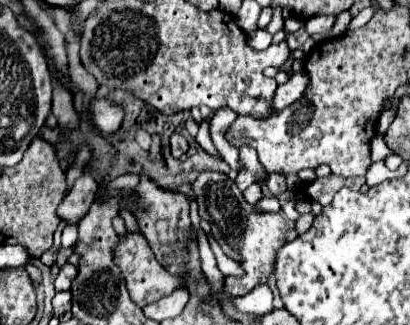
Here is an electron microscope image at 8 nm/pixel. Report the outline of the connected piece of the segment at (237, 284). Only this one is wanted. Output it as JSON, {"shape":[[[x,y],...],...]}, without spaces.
{"shape":[[[200,173],[198,181],[194,183],[198,213],[206,225],[210,225],[212,237],[218,241],[222,251],[240,263],[242,275],[230,277],[226,281],[226,287],[234,297],[250,293],[256,285],[264,285],[270,275],[274,275],[276,265],[276,253],[278,249],[294,241],[298,237],[296,229],[288,225],[282,217],[282,213],[266,213],[266,217],[258,217],[254,213],[254,205],[246,203],[242,197],[242,191],[234,185],[232,179],[228,179],[222,173]]]}

